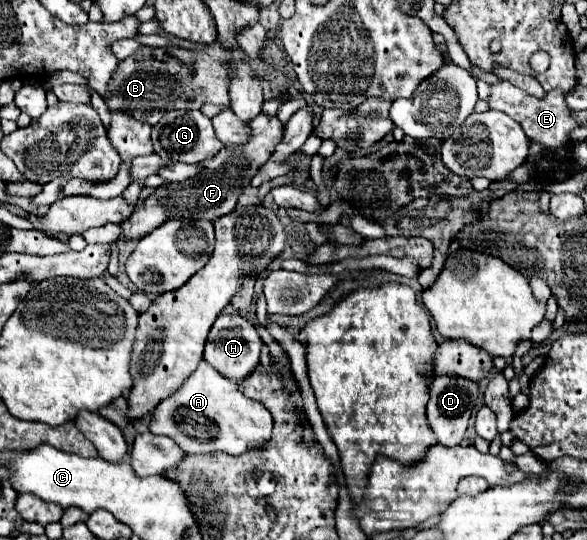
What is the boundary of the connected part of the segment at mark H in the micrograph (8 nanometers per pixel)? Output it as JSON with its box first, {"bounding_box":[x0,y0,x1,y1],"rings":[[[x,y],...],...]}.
{"bounding_box":[204,313,262,381],"rings":[[[222,313],[206,339],[206,349],[204,349],[204,359],[222,375],[226,375],[226,379],[234,379],[234,381],[242,381],[244,377],[248,377],[256,365],[260,363],[260,351],[262,351],[262,339],[258,335],[258,331],[252,327],[250,321],[236,317],[236,315],[226,315]]]}

